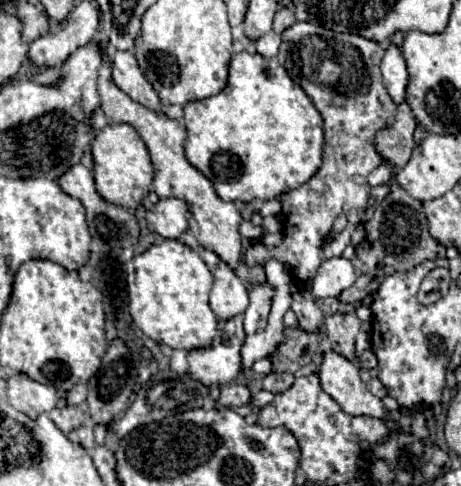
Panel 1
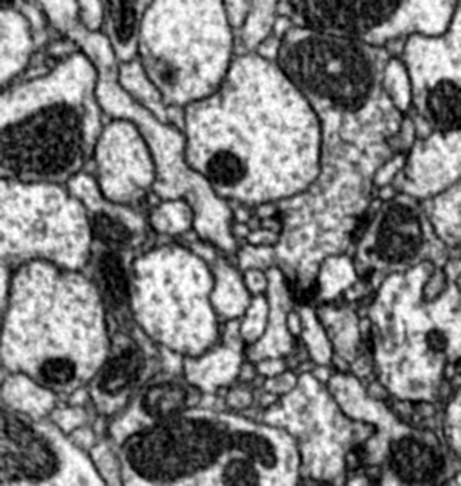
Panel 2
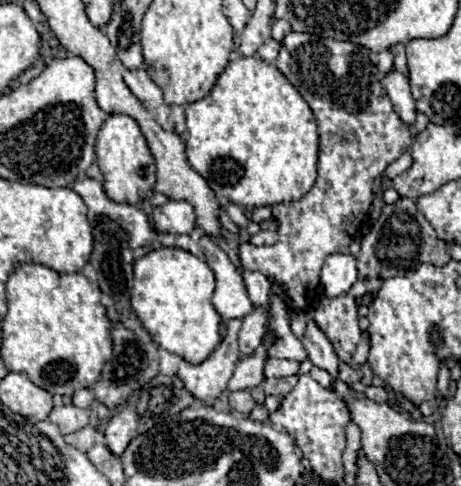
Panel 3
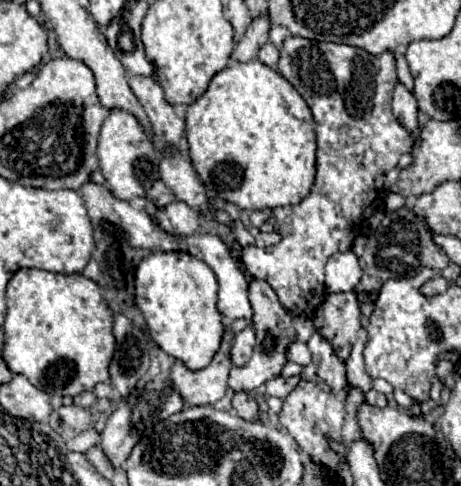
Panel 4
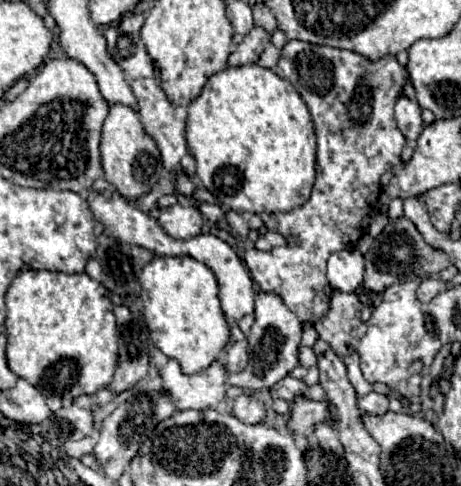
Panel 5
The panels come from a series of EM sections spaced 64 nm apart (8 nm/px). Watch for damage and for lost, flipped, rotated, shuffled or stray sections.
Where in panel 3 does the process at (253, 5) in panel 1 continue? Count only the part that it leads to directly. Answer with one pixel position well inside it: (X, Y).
(258, 30)

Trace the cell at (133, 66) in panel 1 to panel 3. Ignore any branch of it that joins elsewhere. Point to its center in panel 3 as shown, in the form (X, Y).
(139, 83)

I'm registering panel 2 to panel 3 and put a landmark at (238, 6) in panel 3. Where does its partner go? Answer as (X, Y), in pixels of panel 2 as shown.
(238, 6)

